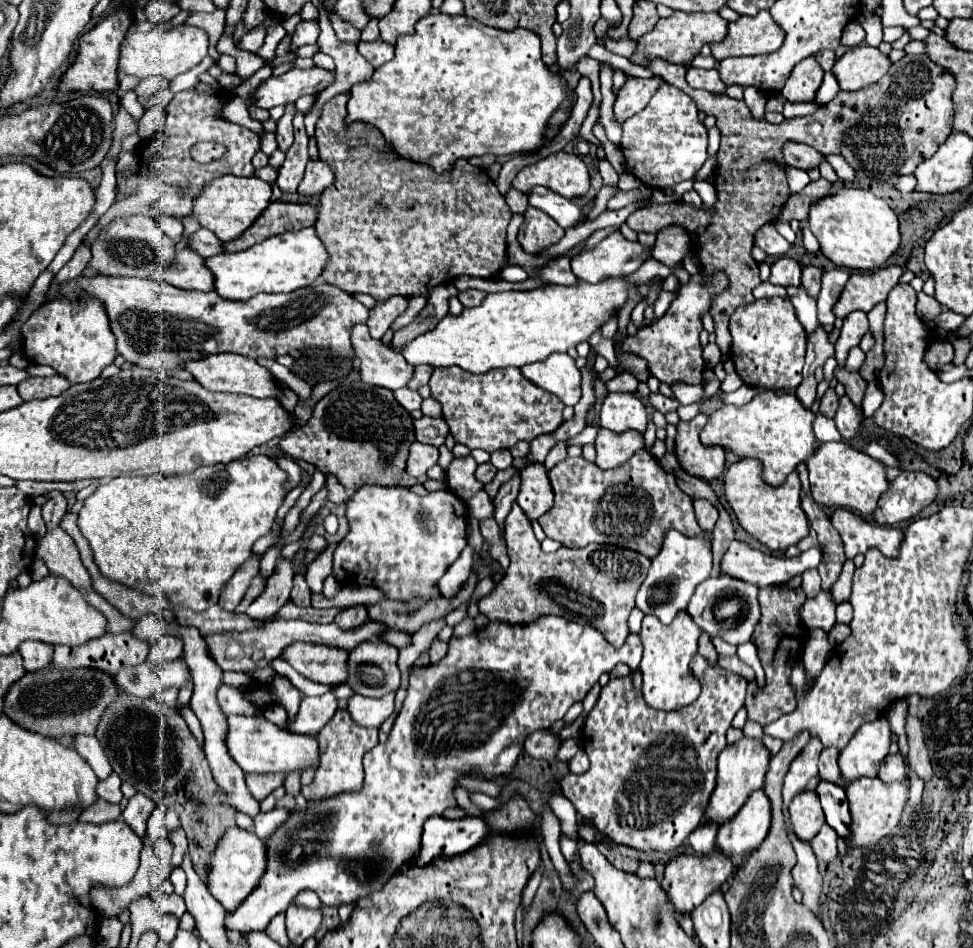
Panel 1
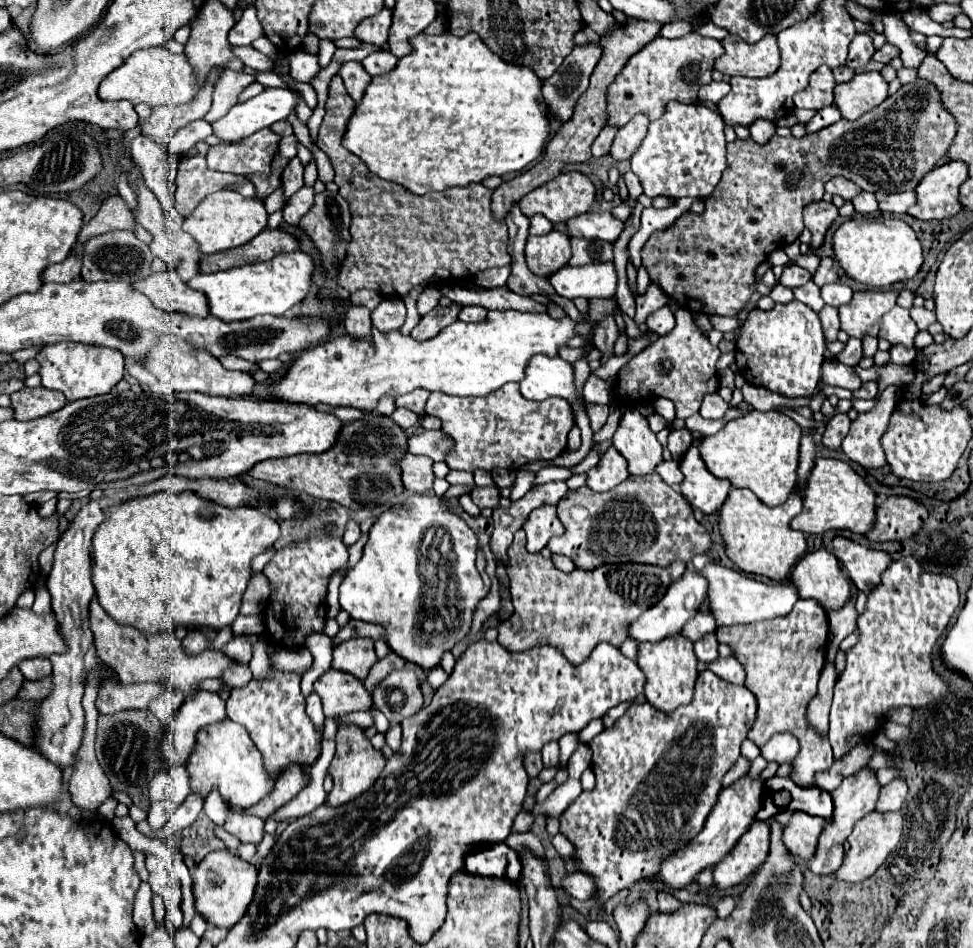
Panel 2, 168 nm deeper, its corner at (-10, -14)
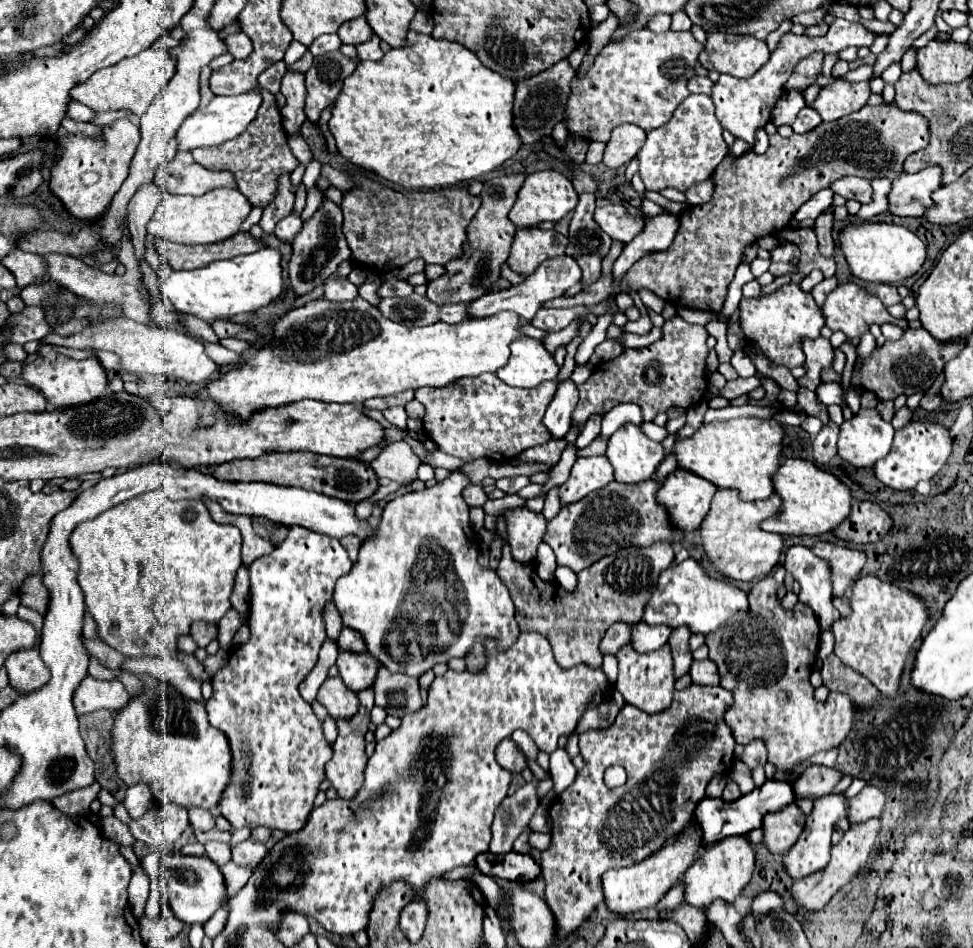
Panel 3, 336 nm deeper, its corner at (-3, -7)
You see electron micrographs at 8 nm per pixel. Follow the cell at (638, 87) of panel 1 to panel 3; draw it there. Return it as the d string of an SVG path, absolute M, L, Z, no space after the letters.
M622 124L612 130L612 138L604 150L604 164L612 170L628 164L644 146L646 132L634 124Z

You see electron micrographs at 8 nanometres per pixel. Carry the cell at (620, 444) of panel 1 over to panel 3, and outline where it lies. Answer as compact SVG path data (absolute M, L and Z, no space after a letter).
M592 456L592 458L578 458L572 466L570 478L558 488L558 498L562 506L574 504L588 496L594 490L604 488L608 482L614 480L612 466L606 456Z

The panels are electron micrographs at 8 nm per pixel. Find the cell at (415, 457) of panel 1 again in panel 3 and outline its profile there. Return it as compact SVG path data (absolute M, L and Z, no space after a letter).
M392 442L380 450L370 466L380 480L388 478L396 482L412 482L416 480L420 460L408 442Z

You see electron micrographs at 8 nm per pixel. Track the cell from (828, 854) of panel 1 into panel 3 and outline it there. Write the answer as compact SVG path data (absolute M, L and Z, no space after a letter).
M828 794L828 796L822 796L816 802L812 814L806 818L806 824L804 824L800 838L782 856L784 868L794 880L800 880L808 874L814 874L828 864L828 860L830 860L830 836L832 836L832 830L834 830L834 822L846 818L846 810L848 810L848 798L844 794Z

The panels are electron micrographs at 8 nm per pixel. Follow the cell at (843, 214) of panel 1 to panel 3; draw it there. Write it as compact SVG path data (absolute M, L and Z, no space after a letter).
M884 222L850 224L840 234L840 246L850 264L852 274L864 282L874 284L894 284L894 282L900 284L902 280L914 276L926 260L926 246L914 232L910 232L904 226Z

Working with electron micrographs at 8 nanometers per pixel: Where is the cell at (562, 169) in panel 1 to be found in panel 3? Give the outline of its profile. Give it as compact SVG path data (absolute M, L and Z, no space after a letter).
M544 170L544 172L534 172L530 176L526 176L524 186L518 192L518 200L510 210L510 220L516 228L534 228L544 220L550 222L558 222L562 216L566 216L568 212L572 212L578 204L578 194L570 182L570 178L566 178L560 172L554 170Z

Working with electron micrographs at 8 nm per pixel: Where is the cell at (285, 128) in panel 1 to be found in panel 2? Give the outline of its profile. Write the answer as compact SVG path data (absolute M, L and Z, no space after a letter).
M293 157L289 165L283 171L283 187L285 187L285 199L289 199L297 189L303 187L303 163L299 157Z

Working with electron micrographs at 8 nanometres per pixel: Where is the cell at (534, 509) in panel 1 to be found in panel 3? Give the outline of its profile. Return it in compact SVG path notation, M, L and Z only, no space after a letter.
M528 508L504 510L506 518L506 542L510 544L512 558L520 564L530 564L536 558L536 550L546 532L546 520Z

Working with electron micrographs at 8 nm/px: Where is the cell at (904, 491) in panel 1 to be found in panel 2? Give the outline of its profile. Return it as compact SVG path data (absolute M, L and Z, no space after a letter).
M891 495L877 507L877 523L867 533L871 541L901 541L913 537L927 521L927 507L913 497Z

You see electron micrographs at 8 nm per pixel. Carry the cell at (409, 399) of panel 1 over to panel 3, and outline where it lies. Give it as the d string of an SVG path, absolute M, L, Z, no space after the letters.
M392 406L392 408L386 408L382 414L384 414L384 418L386 418L392 426L396 426L396 428L406 428L406 412L404 412L404 408Z

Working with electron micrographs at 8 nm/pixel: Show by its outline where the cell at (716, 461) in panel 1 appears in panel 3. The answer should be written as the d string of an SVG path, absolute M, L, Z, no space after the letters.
M674 470L666 482L660 486L656 498L664 504L672 526L680 532L692 532L700 528L704 516L710 510L710 500L716 486L700 476L684 470Z

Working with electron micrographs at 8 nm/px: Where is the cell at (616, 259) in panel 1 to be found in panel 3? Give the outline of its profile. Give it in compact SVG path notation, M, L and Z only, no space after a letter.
M556 256L550 260L544 260L534 274L530 274L524 282L510 286L506 290L496 290L496 292L488 292L476 300L472 300L472 304L468 304L468 318L486 318L492 316L496 312L508 310L518 314L524 322L532 322L532 318L536 316L536 312L544 306L544 302L562 296L570 286L574 286L578 280L582 278L582 270L576 264L574 258L570 256Z

